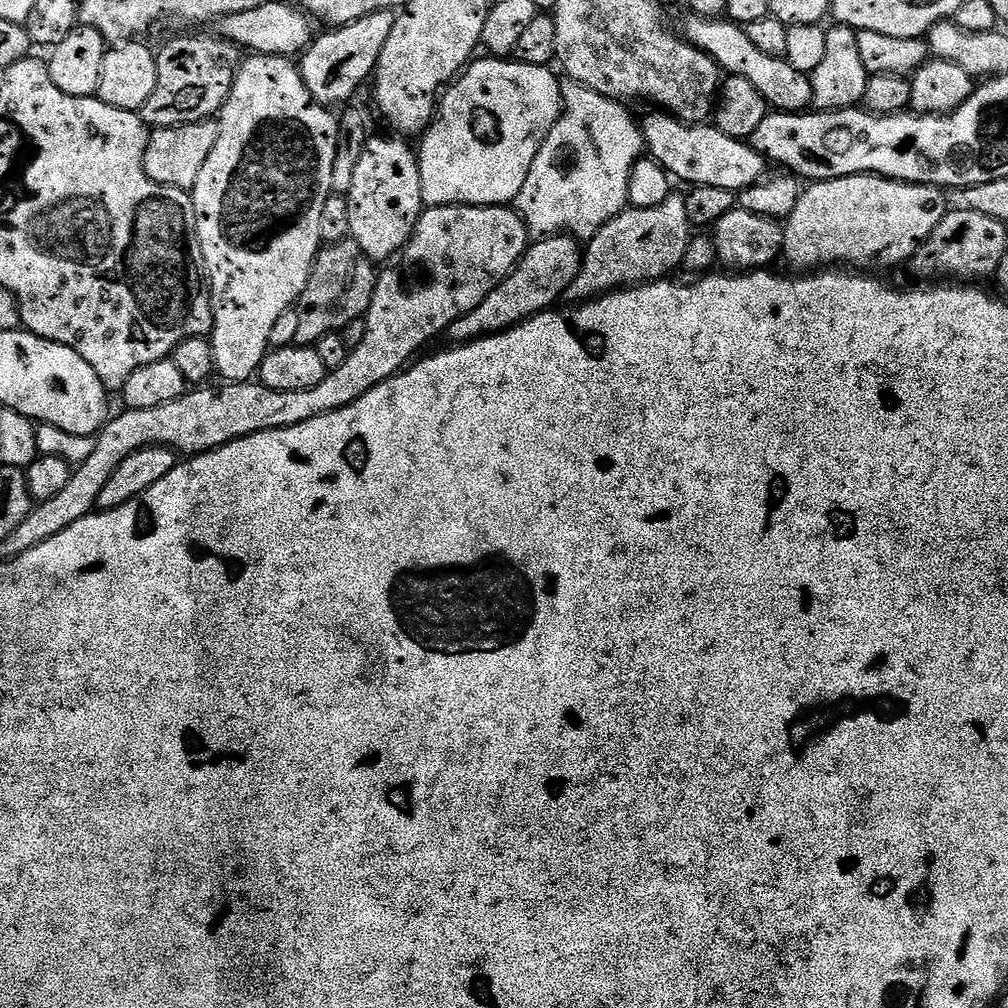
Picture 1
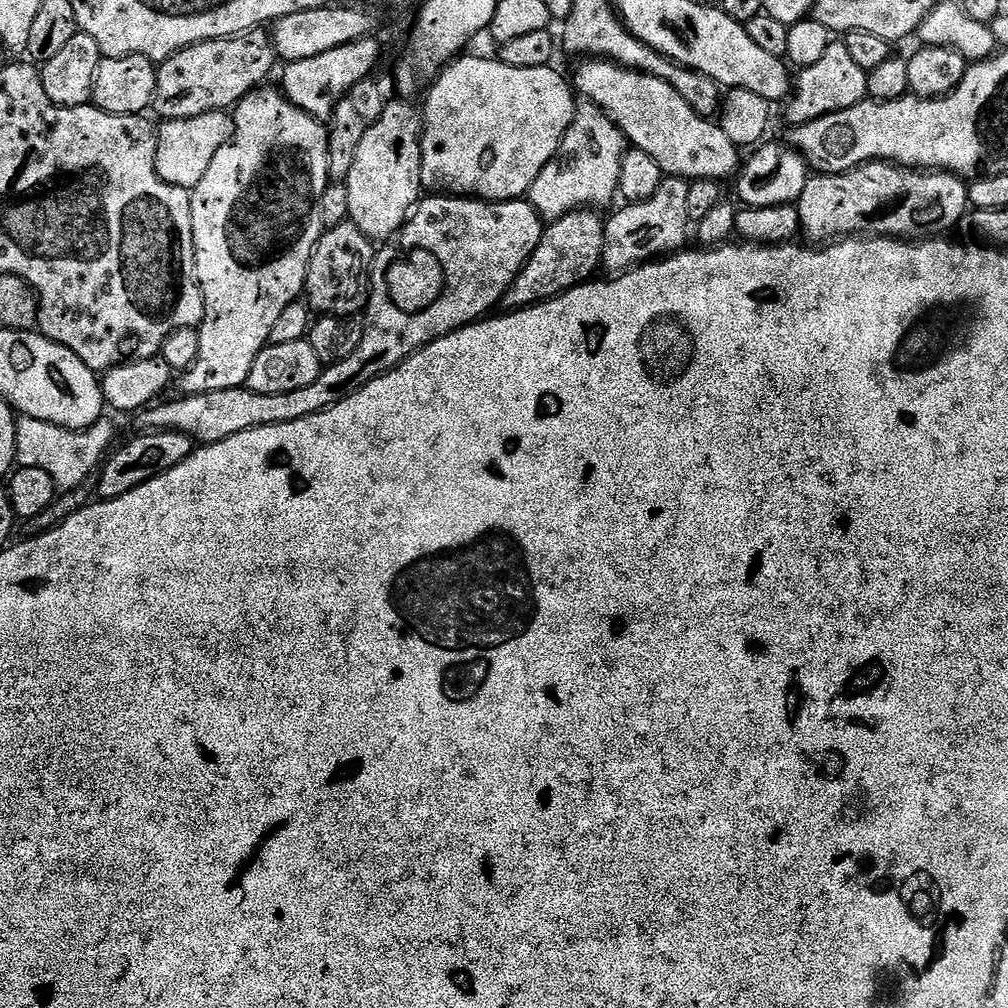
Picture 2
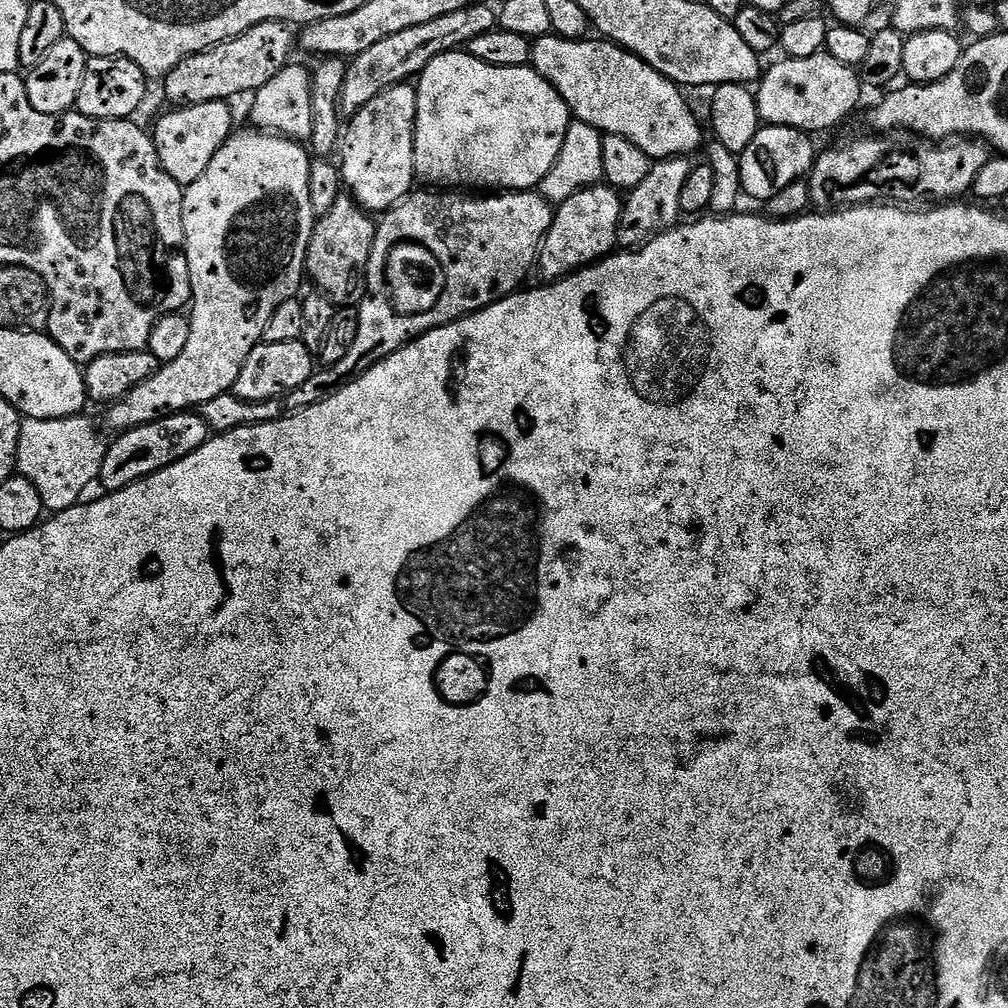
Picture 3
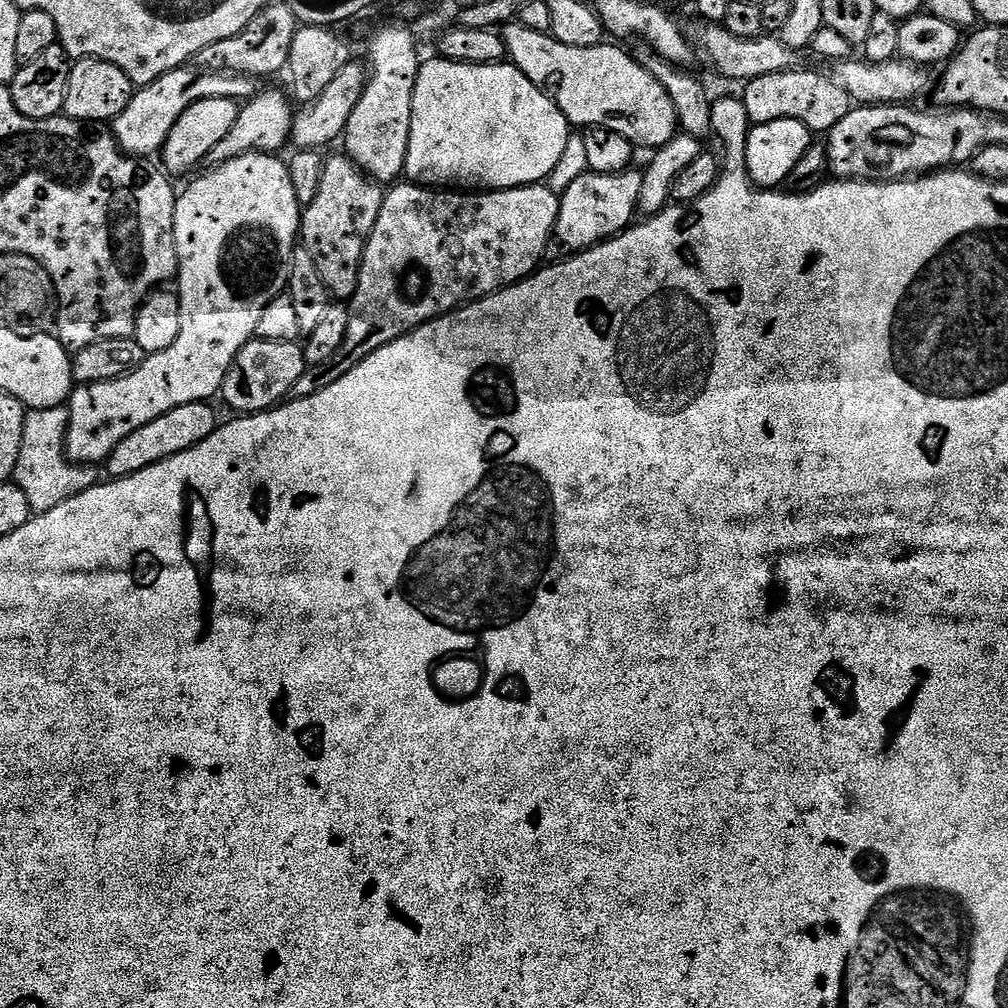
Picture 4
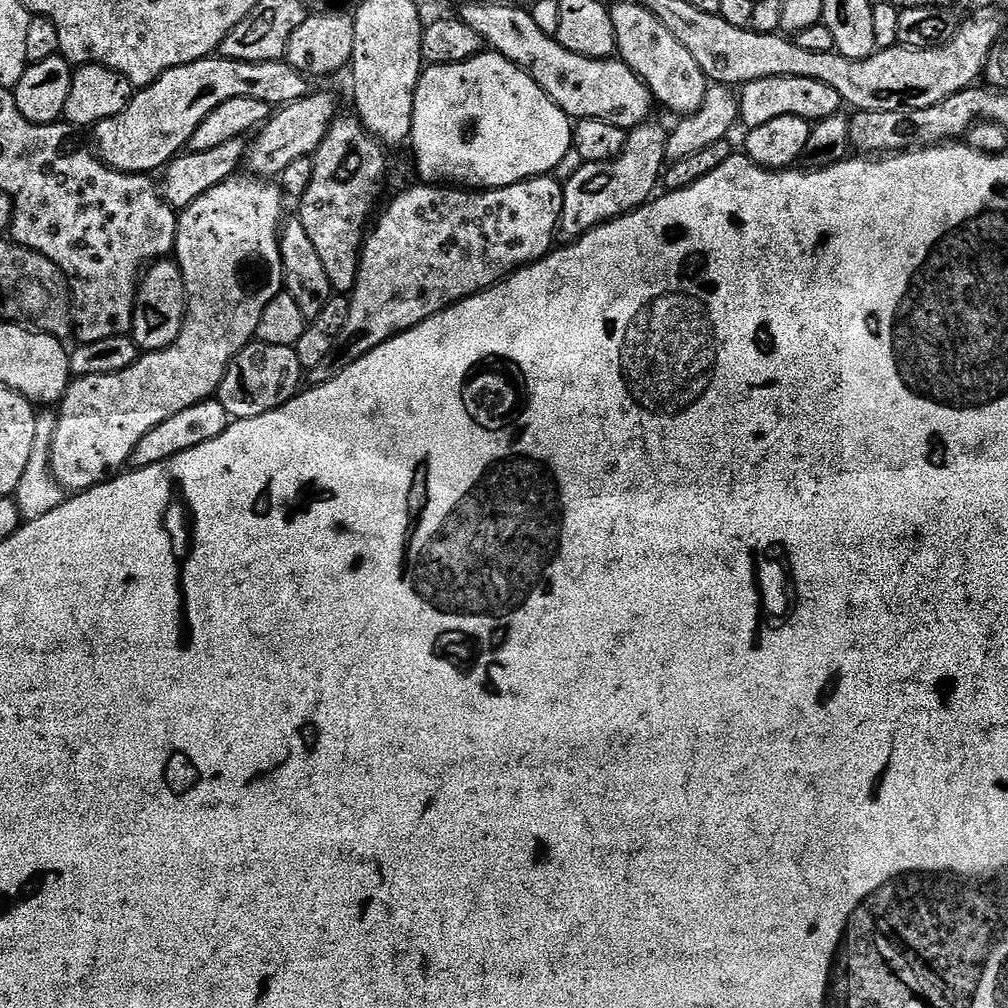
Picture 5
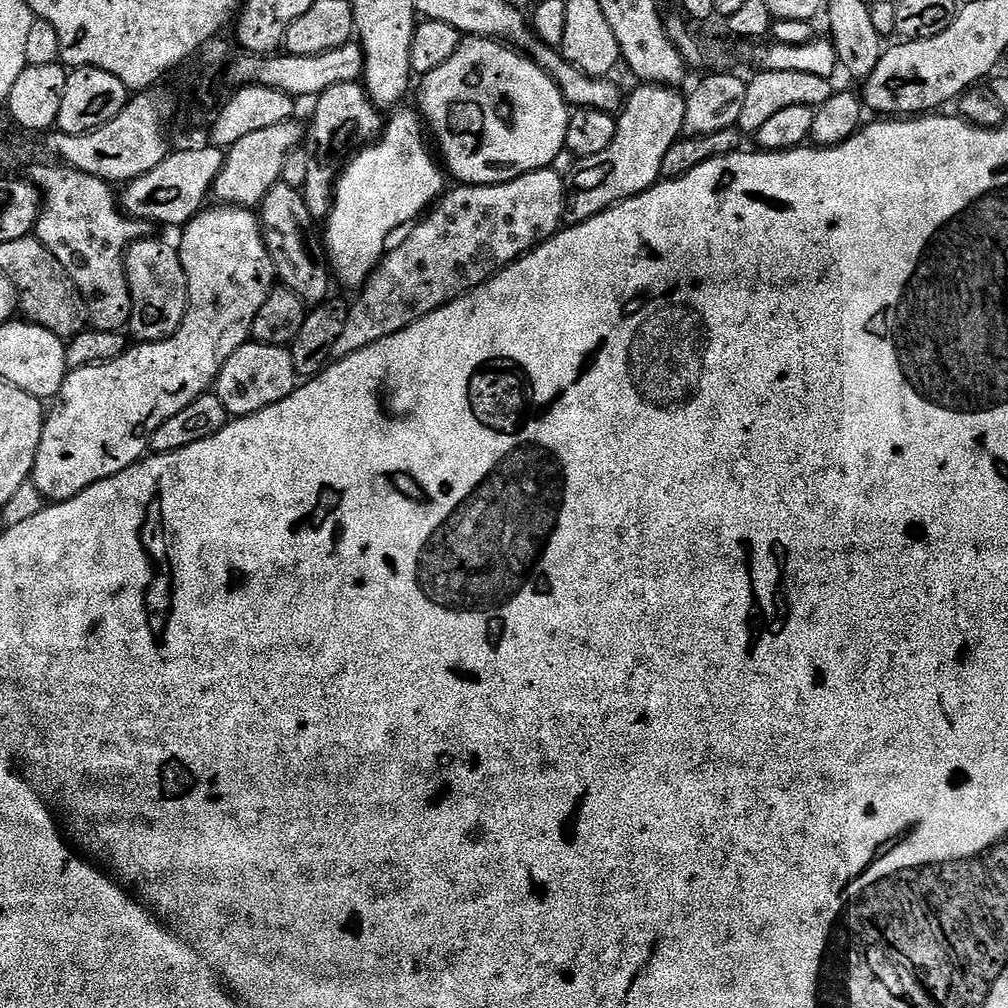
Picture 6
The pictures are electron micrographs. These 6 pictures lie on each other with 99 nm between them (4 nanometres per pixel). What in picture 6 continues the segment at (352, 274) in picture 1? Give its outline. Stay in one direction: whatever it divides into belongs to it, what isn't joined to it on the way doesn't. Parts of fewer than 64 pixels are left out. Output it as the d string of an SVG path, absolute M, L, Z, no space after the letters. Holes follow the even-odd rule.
M338 82L315 97L312 108L312 128L306 132L306 186L302 189L306 210L313 221L323 221L332 210L336 181L346 163L344 152L379 141L386 123L381 109L368 97L360 82Z

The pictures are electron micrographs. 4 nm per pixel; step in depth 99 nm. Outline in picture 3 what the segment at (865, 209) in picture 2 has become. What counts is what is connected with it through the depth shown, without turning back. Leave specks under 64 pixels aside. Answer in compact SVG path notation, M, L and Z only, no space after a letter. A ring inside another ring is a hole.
M872 134L869 140L856 140L853 144L832 148L829 152L821 151L807 177L808 189L813 205L820 210L839 210L873 202L920 200L923 196L928 200L936 200L932 202L956 202L971 193L974 178L978 178L978 170L986 166L988 159L990 159L989 145L979 138L929 142L911 134Z

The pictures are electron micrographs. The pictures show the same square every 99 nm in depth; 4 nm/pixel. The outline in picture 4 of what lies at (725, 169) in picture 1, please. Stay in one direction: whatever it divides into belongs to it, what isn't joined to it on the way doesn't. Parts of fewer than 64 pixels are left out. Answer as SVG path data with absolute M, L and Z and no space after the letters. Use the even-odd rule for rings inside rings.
M519 22L505 24L502 35L508 51L507 59L519 72L526 74L534 86L547 92L569 125L581 124L584 130L614 130L631 144L649 150L661 148L678 134L676 110L670 94L666 94L662 82L658 82L650 70L636 61L631 51L623 52L619 43L566 46L549 33L530 30Z

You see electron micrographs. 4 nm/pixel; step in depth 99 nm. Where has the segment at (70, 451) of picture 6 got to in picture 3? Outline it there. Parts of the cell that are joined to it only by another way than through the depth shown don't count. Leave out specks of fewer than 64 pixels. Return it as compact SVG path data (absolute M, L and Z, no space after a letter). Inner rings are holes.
M251 130L252 132L233 131L227 142L214 154L214 159L210 161L210 166L206 166L202 178L198 182L187 185L184 188L184 201L182 202L182 230L184 231L184 253L188 259L188 269L190 270L190 286L192 287L192 298L190 301L190 339L186 342L186 350L178 354L169 364L160 364L156 372L146 381L139 384L130 395L124 399L116 401L107 409L108 424L116 428L117 433L127 432L130 428L137 428L143 424L149 424L159 420L161 416L166 416L174 412L186 412L199 409L201 404L210 402L210 398L218 398L223 392L232 392L234 382L242 370L242 362L254 350L256 344L261 343L266 330L266 322L270 322L274 310L282 306L282 302L293 299L297 295L300 283L305 283L306 254L310 246L312 231L316 225L318 217L314 214L314 206L310 206L310 152L303 143L289 140L287 136L273 134L263 130Z

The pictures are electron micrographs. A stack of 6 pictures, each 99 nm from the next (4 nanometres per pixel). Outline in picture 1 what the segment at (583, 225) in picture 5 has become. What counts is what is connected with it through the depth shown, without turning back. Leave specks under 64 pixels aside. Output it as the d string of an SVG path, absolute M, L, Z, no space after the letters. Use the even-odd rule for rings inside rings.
M570 235L546 236L529 243L516 269L501 284L494 286L494 290L490 290L490 294L486 294L486 298L482 298L482 302L470 310L470 314L462 314L458 322L449 326L447 339L467 342L481 340L484 336L497 336L540 312L549 311L559 305L556 303L561 303L564 291L574 282L574 278L578 278L583 261L581 241Z

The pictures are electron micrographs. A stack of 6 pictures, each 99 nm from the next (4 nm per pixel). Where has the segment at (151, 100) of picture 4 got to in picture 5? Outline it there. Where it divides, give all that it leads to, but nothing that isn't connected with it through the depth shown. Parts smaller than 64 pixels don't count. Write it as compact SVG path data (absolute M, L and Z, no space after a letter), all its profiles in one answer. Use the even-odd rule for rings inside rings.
M213 54L206 60L190 62L186 66L166 70L153 84L147 84L145 88L139 89L117 116L106 118L95 124L96 144L94 143L94 148L100 159L114 170L133 174L152 174L155 173L155 168L163 169L188 148L194 130L198 130L206 114L222 106L222 102L230 102L230 98L241 96L261 100L269 106L283 106L309 95L308 83L310 83L309 77L294 66L290 66L287 59L270 62L238 62L228 60L219 54Z

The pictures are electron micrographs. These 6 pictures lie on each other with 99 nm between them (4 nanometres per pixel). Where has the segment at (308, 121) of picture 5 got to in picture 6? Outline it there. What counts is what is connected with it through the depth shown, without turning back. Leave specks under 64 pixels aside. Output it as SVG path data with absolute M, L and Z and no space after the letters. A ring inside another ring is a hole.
M293 118L278 122L278 126L266 126L266 130L246 134L246 138L234 142L234 146L227 149L224 165L214 182L211 195L217 196L220 199L217 201L224 206L255 209L263 204L268 191L280 183L284 159L296 148L301 147L305 139L305 125L300 125L298 120Z

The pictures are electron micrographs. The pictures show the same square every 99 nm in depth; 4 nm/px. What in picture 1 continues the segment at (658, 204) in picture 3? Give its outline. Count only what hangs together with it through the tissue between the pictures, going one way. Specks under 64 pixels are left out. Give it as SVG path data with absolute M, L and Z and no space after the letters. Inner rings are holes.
M683 195L668 196L662 206L629 206L606 222L606 226L602 226L598 234L587 241L578 278L574 278L574 282L564 291L563 299L572 300L568 302L579 306L609 292L618 292L621 288L635 288L637 284L671 277L672 268L679 269L683 265L686 246L693 235L694 229L686 218Z

